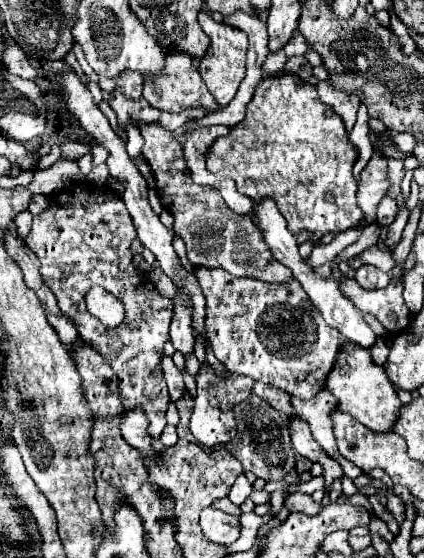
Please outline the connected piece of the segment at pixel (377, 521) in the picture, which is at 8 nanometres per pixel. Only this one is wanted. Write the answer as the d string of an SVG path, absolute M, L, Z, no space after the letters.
M371 516L371 524L369 524L369 530L371 530L371 534L373 532L377 532L379 536L383 536L385 538L385 542L391 542L395 536L389 532L389 528L387 528L387 524L379 518L379 516Z

